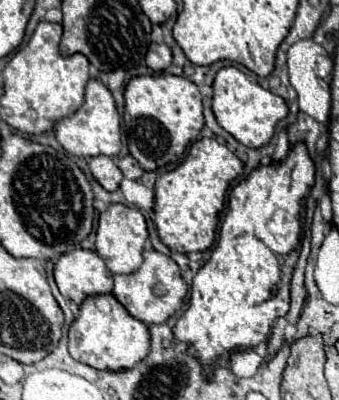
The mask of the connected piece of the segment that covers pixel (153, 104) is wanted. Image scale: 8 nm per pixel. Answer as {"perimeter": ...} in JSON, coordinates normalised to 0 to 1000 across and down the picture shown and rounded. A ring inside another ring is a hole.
{"perimeter":[[[440,185],[392,190],[369,215],[369,330],[381,385],[416,410],[422,425],[463,425],[504,405],[522,405],[552,360],[587,340],[599,320],[599,260],[593,230],[575,205],[510,185]]]}

